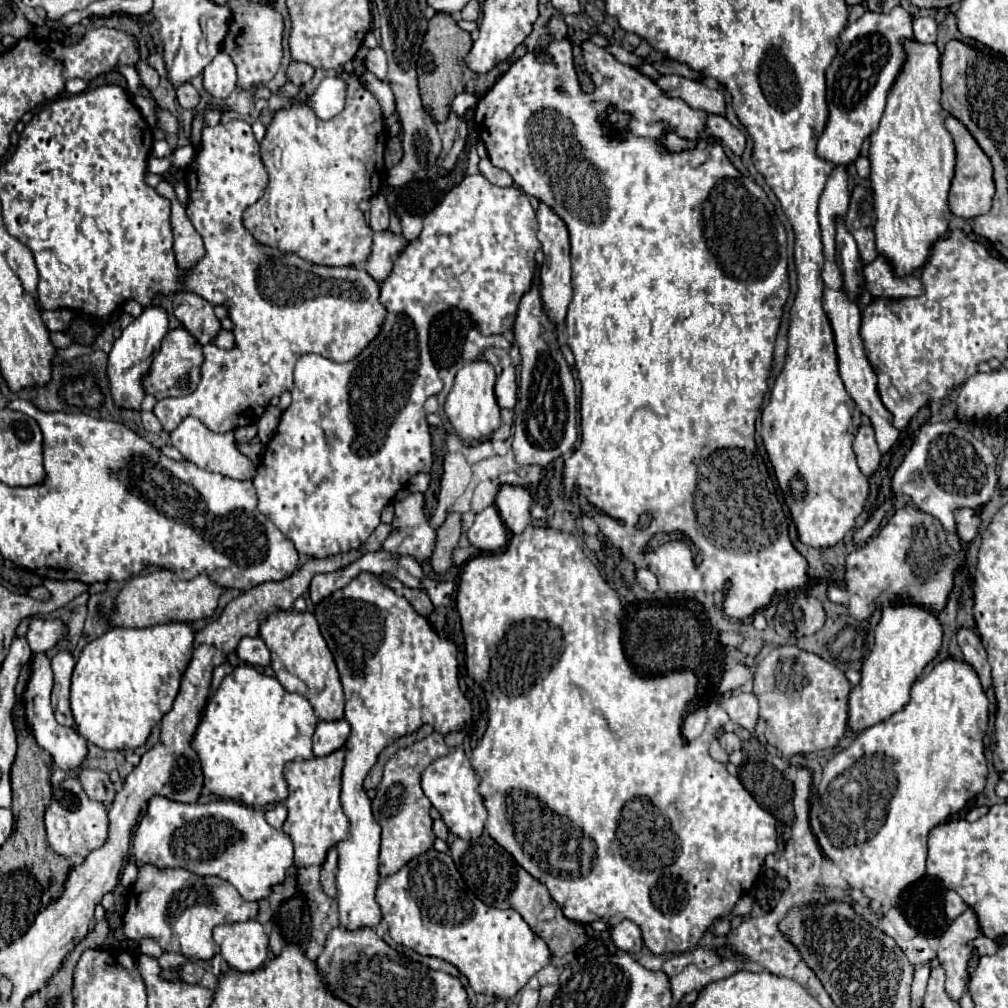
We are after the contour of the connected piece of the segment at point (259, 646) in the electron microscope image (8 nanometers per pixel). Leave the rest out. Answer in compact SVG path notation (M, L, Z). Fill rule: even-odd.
M260 636L242 638L238 648L236 648L236 654L246 664L260 666L260 668L270 666L270 652L268 652L268 648L266 648L266 644L264 644L264 640Z

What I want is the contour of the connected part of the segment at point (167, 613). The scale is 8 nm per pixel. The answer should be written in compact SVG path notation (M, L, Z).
M158 568L146 576L134 576L116 598L116 610L112 626L132 626L146 628L158 626L162 622L196 622L210 618L216 612L218 600L224 588L208 578L208 574L198 574L192 580L180 580L174 572Z

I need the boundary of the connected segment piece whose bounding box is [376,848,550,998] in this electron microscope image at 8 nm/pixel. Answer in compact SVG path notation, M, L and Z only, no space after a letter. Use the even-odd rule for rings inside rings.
M430 848L402 870L380 880L376 902L396 944L420 956L432 956L456 966L476 994L514 998L528 980L550 962L550 950L512 908L498 910L480 902L464 884L450 854Z

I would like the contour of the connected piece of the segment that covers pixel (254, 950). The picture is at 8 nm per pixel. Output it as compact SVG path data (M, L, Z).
M258 920L216 926L214 940L228 966L240 972L258 970L268 956L268 934Z

